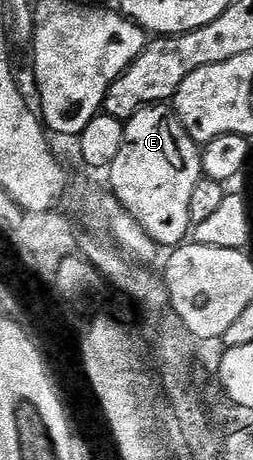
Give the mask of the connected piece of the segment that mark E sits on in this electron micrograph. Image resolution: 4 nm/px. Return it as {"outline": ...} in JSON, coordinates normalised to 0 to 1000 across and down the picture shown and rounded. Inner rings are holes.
{"outline":[[[660,224],[573,228],[498,263],[486,283],[494,311],[478,311],[478,328],[462,335],[462,346],[447,346],[431,370],[435,417],[470,435],[486,454],[506,454],[549,478],[549,491],[609,520],[617,535],[704,537],[727,530],[763,498],[747,476],[763,407],[779,407],[802,385],[802,335],[791,317],[731,285],[688,235]]]}

